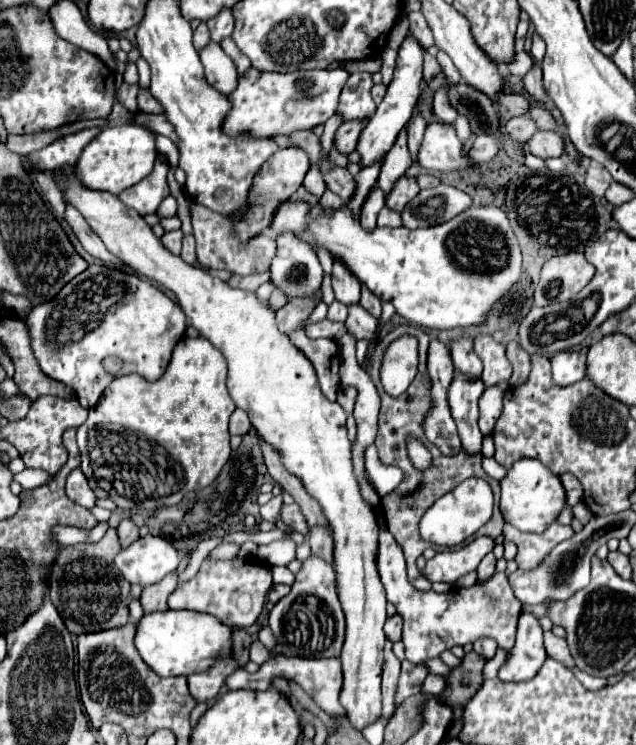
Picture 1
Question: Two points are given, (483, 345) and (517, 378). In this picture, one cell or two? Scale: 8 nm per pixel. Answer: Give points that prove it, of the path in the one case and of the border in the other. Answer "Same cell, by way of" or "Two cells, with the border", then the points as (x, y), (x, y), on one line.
Two cells, with the border (506, 343), (506, 355), (508, 361), (512, 364), (513, 367), (513, 373), (508, 384)

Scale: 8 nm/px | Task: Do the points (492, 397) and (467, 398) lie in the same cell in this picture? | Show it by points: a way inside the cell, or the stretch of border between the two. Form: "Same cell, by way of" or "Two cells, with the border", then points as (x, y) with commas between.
Two cells, with the border (483, 436), (483, 433), (480, 431), (478, 426), (478, 402), (480, 397), (482, 396), (482, 393), (484, 392), (485, 387)

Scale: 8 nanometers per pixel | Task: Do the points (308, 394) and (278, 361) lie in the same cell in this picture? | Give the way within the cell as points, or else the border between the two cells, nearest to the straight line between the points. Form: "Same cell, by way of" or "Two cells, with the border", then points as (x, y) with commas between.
Same cell, by way of (304, 393)

